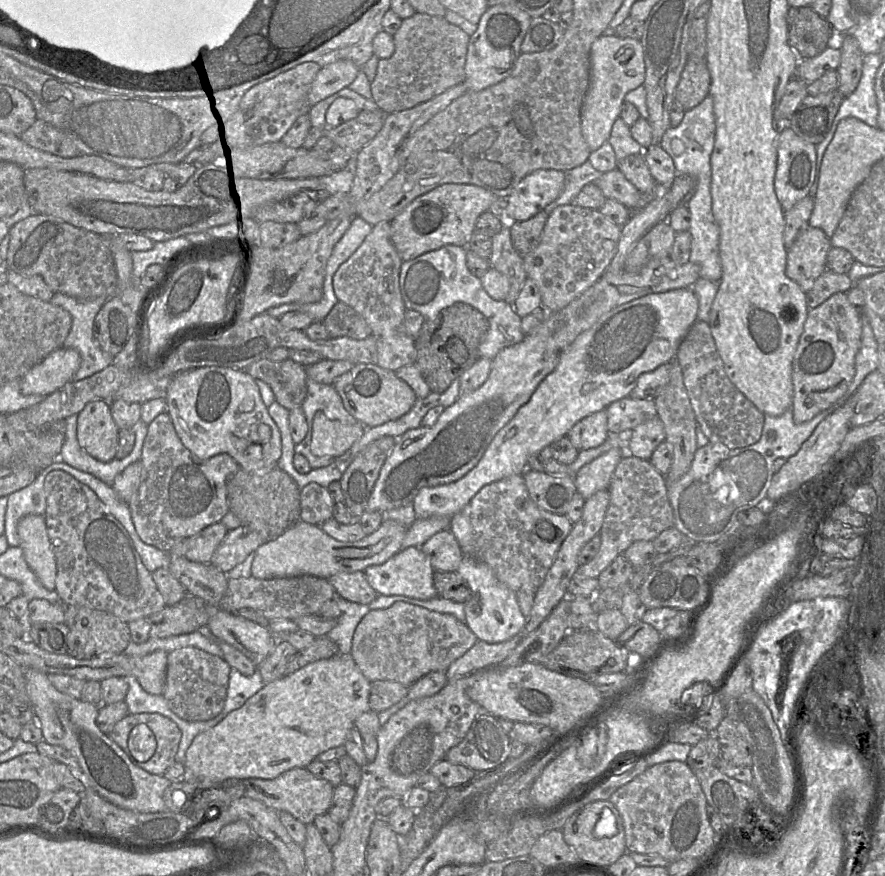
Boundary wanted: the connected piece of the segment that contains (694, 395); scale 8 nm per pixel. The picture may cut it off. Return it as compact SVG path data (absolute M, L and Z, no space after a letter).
M697 320L682 340L676 357L681 367L683 382L693 408L696 421L709 442L722 443L730 449L750 446L759 441L765 415L750 402L728 378L717 351L708 323Z

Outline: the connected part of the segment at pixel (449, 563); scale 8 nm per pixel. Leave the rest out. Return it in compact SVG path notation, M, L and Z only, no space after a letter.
M449 529L435 533L420 549L428 557L434 571L456 572L464 557L459 543Z

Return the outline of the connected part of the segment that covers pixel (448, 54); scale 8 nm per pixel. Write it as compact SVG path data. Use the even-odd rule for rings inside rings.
M416 12L402 21L393 39L395 51L390 58L379 60L377 74L371 83L373 100L385 114L410 109L464 81L470 36L443 17Z

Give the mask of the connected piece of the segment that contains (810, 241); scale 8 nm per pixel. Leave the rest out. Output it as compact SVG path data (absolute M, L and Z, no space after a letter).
M807 225L787 249L786 276L807 293L826 270L826 258L830 248L830 238L824 231Z

